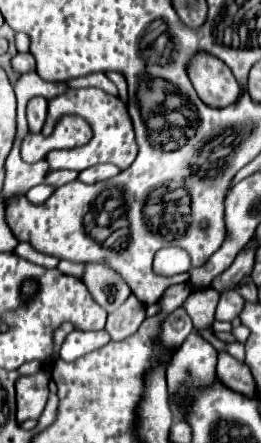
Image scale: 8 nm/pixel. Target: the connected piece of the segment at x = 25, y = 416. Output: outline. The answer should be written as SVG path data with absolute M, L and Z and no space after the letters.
M38 372L16 380L16 420L18 426L30 418L40 418L48 400L48 374Z

